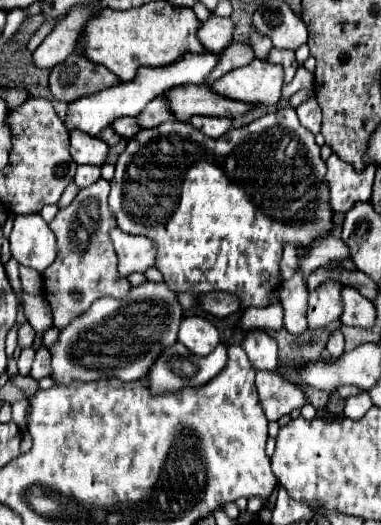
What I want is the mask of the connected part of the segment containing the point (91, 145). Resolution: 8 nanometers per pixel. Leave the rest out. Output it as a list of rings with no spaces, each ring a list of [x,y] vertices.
[[[70,130],[70,154],[76,164],[102,166],[108,154],[108,144],[96,136],[86,136],[84,132]]]

